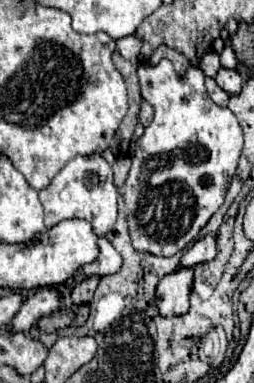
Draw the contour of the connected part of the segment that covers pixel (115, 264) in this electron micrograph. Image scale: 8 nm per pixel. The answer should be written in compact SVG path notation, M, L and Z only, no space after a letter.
M99 237L97 245L99 245L99 255L93 263L87 263L83 267L85 275L87 277L91 277L91 275L103 277L103 275L117 273L121 269L121 255L115 251L115 247L105 237Z

